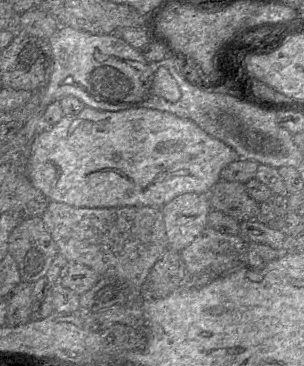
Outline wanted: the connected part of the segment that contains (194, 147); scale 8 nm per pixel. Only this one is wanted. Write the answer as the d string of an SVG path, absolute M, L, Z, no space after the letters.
M85 106L76 115L64 115L53 126L40 132L30 144L30 156L26 167L26 175L34 188L39 190L49 201L61 202L74 207L116 208L130 206L146 206L161 208L175 197L184 193L208 194L220 180L220 173L229 163L238 160L238 154L222 141L208 135L192 120L174 114L144 107L130 108L122 111L104 111Z

